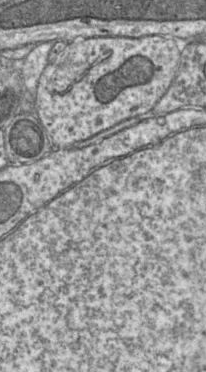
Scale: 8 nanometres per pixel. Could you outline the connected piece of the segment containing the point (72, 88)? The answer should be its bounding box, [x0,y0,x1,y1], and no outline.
[35,35,182,149]

